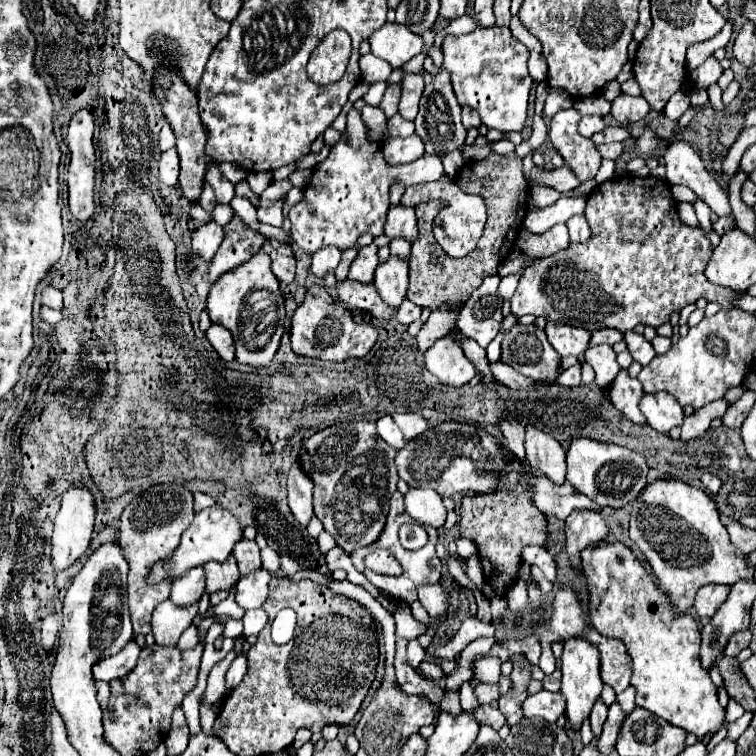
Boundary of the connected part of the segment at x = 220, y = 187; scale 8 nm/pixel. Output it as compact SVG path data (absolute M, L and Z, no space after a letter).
M213 162L211 166L213 166L213 168L207 172L205 182L209 182L211 188L215 190L217 202L221 202L221 204L229 204L229 202L233 200L233 196L235 196L235 192L233 192L233 184L219 172L217 162Z

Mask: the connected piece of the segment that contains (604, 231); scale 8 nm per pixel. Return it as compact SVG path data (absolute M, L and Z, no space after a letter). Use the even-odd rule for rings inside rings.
M627 174L627 176L617 176L615 180L609 180L605 184L599 184L591 196L587 198L587 210L585 210L585 218L591 226L591 240L587 242L581 242L581 244L569 244L565 250L553 254L553 256L547 256L545 260L535 260L531 266L525 268L525 272L521 274L519 278L519 286L511 298L511 312L515 316L525 316L525 314L533 314L533 316L545 316L547 320L555 320L555 322L563 322L563 324L571 324L571 326L581 326L581 328L587 328L591 332L595 330L601 330L601 328L617 328L621 332L627 332L627 330L633 330L637 324L643 324L643 326L653 326L653 328L659 328L661 324L669 322L669 316L677 310L681 310L683 306L687 304L693 304L697 298L705 298L707 302L717 302L723 306L723 310L733 310L737 308L733 304L735 298L741 296L741 292L735 292L731 288L721 288L717 284L711 284L705 274L703 274L703 268L707 266L707 260L713 252L713 246L709 244L709 240L705 238L705 233L700 227L685 226L683 222L679 222L679 216L677 216L677 204L669 192L669 184L665 180L659 180L655 176L647 176L647 178L641 178L641 176L635 176L635 174Z

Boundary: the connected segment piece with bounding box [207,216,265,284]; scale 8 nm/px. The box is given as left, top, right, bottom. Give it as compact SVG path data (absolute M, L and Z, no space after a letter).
M233 216L233 220L223 230L225 230L225 240L221 248L217 250L217 256L213 256L209 272L207 272L209 284L213 284L227 270L249 260L255 252L261 250L265 242L265 238L257 234L255 230L247 228L239 216Z

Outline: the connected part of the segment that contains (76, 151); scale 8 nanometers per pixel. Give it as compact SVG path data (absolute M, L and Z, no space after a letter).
M89 110L73 114L67 130L67 146L71 150L71 164L67 176L69 210L77 220L87 220L93 214L93 176L95 176L95 150L93 150L93 116Z

